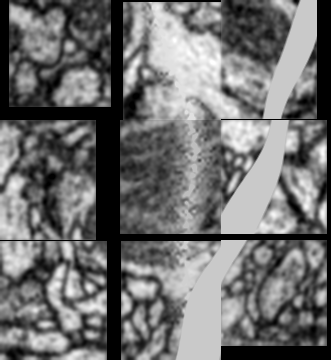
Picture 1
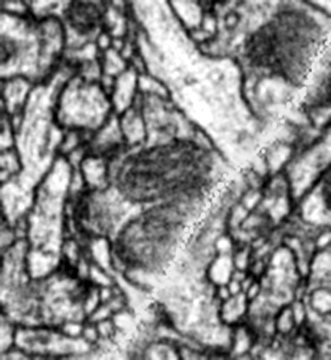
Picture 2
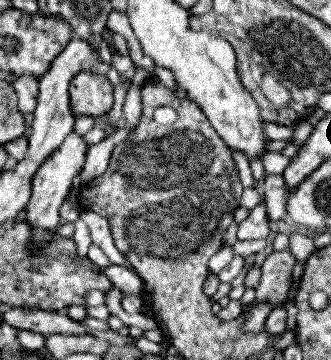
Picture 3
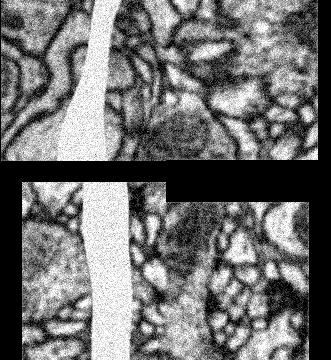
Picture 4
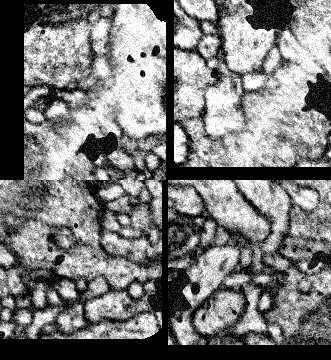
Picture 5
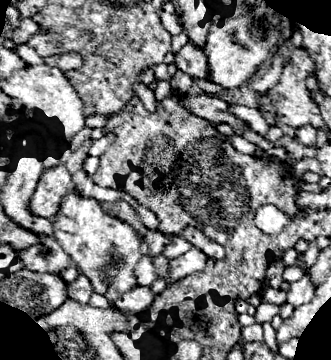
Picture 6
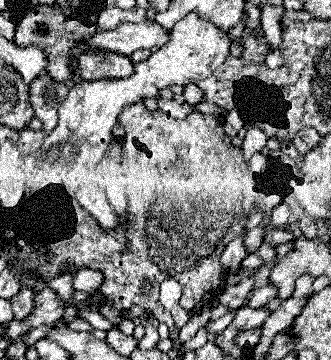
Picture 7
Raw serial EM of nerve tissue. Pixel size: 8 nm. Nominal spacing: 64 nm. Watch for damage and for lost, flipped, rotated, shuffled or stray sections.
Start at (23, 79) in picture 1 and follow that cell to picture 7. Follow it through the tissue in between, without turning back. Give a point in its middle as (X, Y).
(46, 95)

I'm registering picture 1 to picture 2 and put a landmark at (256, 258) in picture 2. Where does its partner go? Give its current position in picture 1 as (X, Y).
(265, 254)

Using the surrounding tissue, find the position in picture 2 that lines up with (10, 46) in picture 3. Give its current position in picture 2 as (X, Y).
(3, 53)

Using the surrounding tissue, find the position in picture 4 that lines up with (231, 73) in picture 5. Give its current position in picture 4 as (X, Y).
(30, 186)

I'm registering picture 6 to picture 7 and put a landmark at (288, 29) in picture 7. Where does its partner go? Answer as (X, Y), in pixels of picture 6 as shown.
(55, 16)

